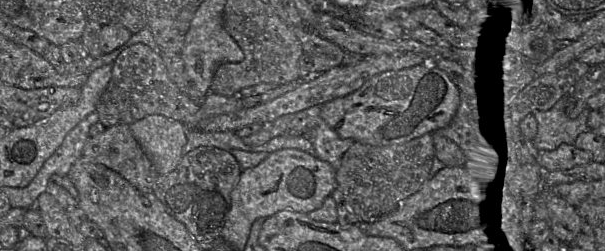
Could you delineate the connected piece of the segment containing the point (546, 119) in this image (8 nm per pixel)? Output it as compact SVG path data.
M568 93L546 111L536 110L532 114L537 122L537 132L532 140L538 152L554 150L563 143L573 144L576 137L588 129L588 112L584 109L575 119L570 119L565 112Z

